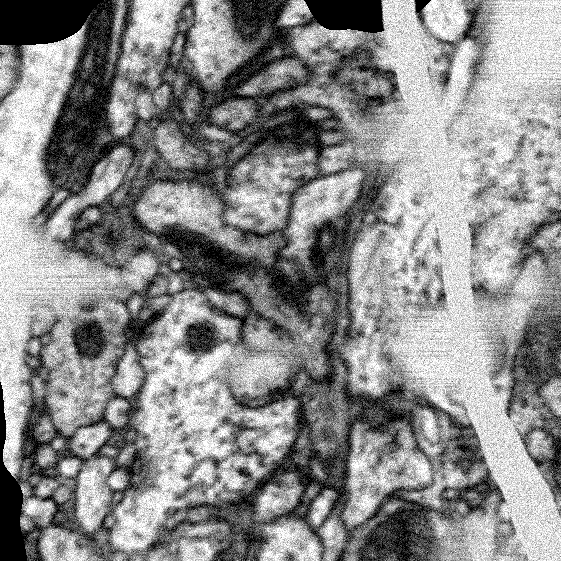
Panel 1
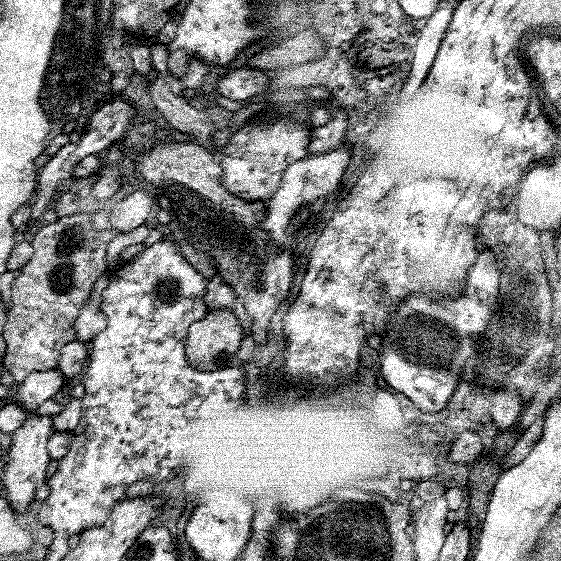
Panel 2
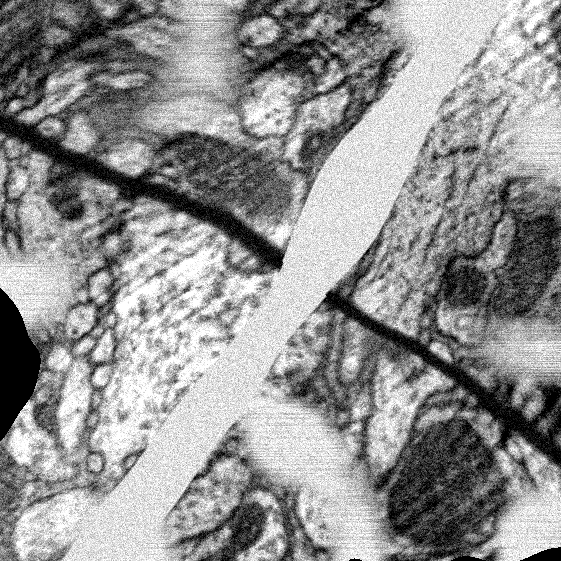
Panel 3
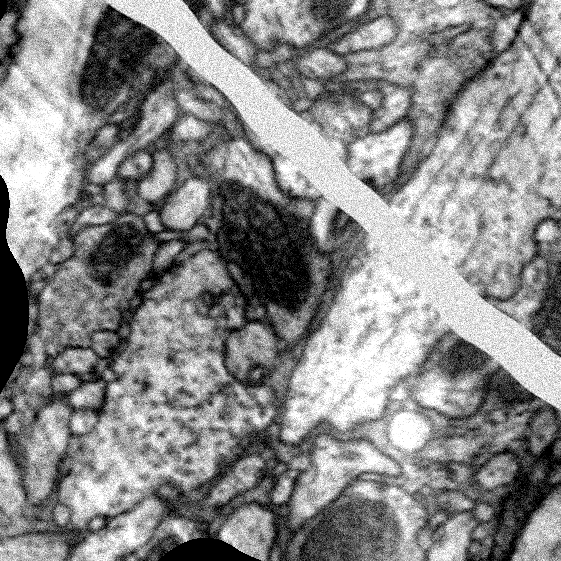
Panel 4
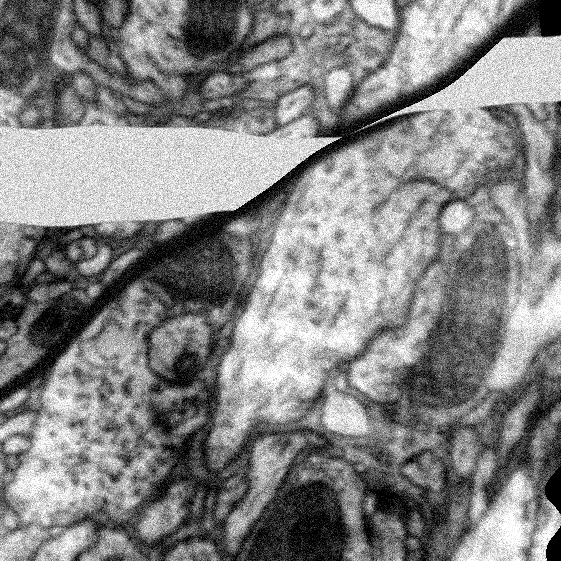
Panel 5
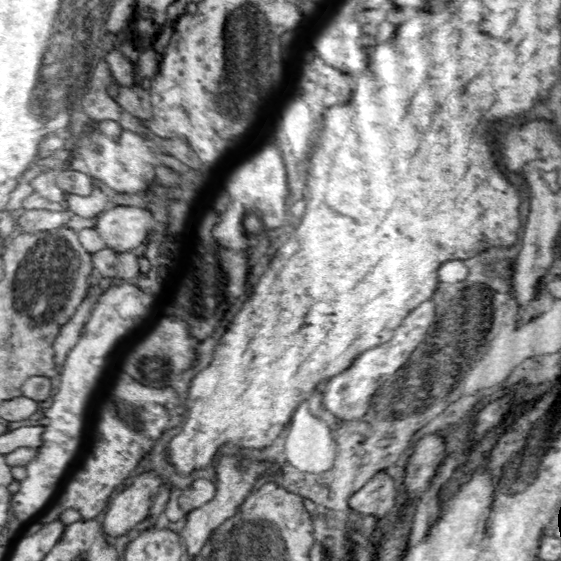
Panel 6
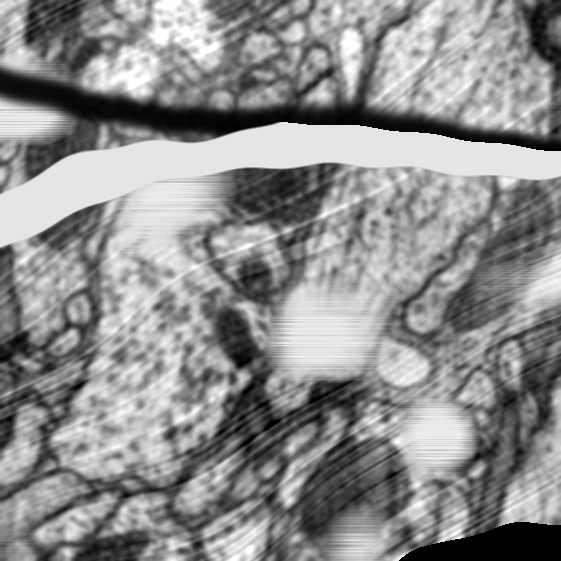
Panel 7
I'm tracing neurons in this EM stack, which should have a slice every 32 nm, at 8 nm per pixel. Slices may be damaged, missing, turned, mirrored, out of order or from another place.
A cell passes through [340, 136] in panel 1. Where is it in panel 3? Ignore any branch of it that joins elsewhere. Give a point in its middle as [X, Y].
[317, 66]

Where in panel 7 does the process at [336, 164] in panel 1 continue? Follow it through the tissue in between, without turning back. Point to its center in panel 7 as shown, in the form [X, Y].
[317, 62]

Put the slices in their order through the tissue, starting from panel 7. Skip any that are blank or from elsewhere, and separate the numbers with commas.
7, 6, 5, 4, 3, 2, 1

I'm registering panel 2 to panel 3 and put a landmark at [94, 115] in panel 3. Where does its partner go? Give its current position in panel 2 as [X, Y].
[123, 159]

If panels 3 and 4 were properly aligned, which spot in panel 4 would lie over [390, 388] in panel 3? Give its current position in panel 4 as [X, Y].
[328, 455]

